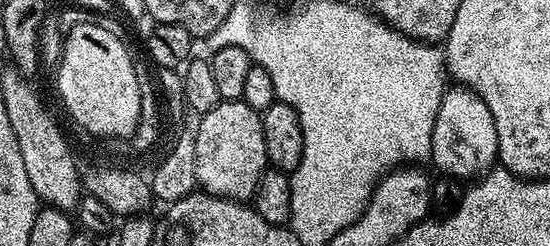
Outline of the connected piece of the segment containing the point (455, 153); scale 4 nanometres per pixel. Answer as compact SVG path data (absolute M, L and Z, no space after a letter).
M453 84L445 88L442 95L442 103L438 107L438 115L434 119L434 131L432 132L431 164L436 164L441 169L441 174L449 178L465 179L488 169L498 161L498 131L494 127L494 115L490 115L490 107L482 103L482 99L472 89L465 85Z

